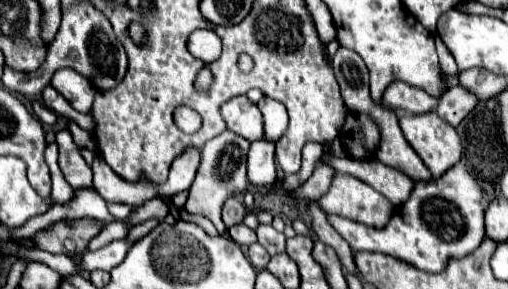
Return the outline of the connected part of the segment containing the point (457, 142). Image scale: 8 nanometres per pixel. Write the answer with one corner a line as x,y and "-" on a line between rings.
435,110
425,114
403,114
399,116
399,126
405,134
405,140
421,156
425,166
433,176
443,174
463,154
461,138
457,130

